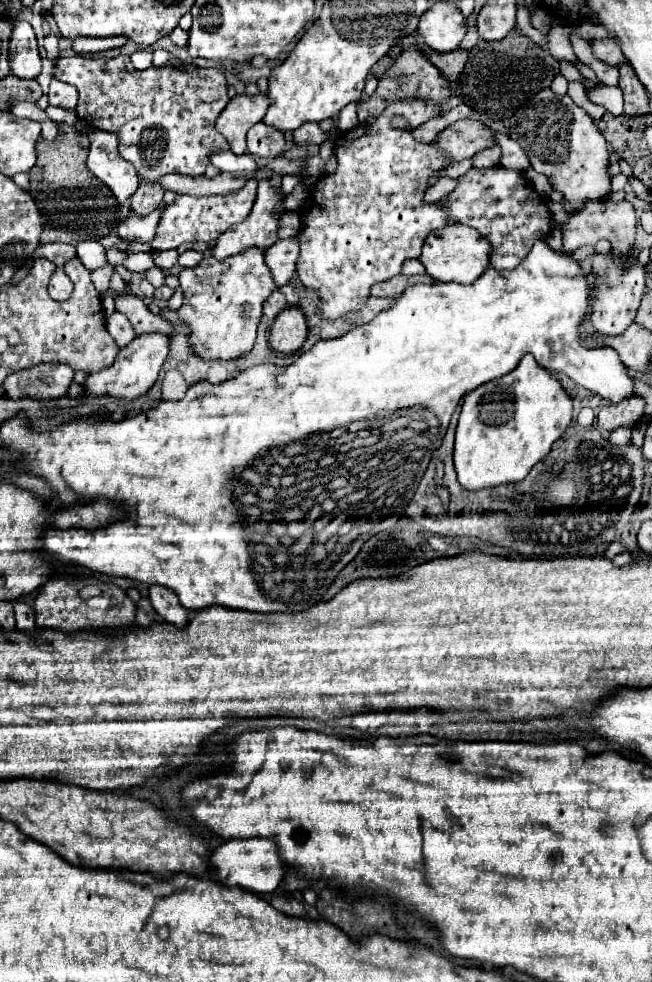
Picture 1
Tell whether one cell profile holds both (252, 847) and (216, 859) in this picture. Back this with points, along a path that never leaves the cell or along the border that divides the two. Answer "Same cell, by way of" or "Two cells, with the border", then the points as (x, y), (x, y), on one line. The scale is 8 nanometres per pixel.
Same cell, by way of (259, 851), (241, 861)

